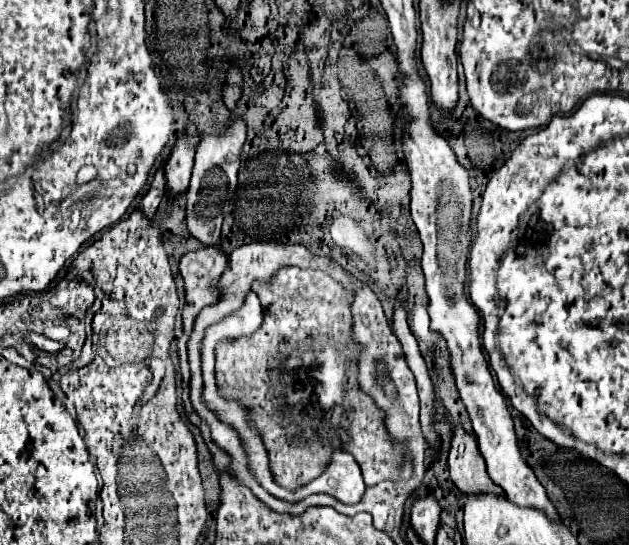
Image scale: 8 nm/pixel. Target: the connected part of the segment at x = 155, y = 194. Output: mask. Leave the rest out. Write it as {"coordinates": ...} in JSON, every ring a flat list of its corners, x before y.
{"coordinates":[[159,167,157,173,155,173,155,177,153,177,153,181,151,181,149,191,141,199,143,213,149,215,149,217,153,217,155,211,157,211,157,207,159,207,159,203,161,203,161,199,163,199,163,195,165,195,165,173,163,173,163,167]]}

